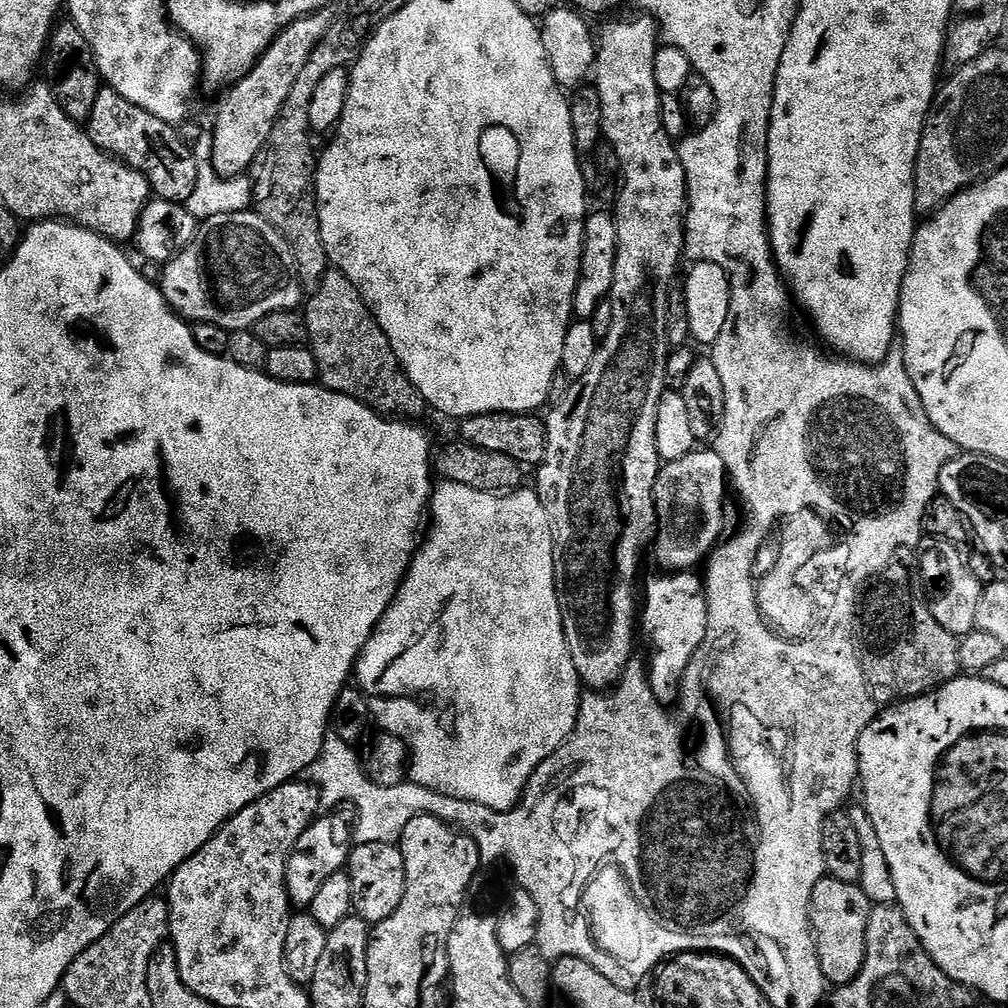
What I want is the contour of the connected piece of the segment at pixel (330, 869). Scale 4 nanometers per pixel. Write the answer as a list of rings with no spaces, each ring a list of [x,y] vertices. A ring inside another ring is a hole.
[[[332,810],[317,815],[312,825],[298,838],[295,848],[288,854],[286,866],[286,890],[288,903],[296,910],[311,909],[314,897],[320,893],[322,885],[339,872],[345,871],[348,856],[354,847],[354,820],[351,815],[343,816],[343,811]]]

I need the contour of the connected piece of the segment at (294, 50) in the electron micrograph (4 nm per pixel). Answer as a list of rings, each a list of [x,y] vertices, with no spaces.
[[[328,10],[312,12],[281,28],[271,46],[260,55],[259,62],[223,93],[224,101],[216,112],[216,125],[210,128],[212,166],[222,180],[243,177],[258,158],[262,146],[266,146],[266,138],[270,138],[270,130],[274,130],[274,122],[286,98],[290,98],[290,90],[294,90],[302,66],[306,66],[306,58],[314,54],[314,46],[318,46],[326,30],[330,30],[334,19],[330,13]]]

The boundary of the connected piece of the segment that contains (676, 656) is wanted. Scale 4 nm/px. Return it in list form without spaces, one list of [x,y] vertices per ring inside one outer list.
[[[695,571],[659,574],[642,588],[642,611],[638,616],[638,628],[652,647],[652,657],[646,663],[648,683],[661,704],[671,705],[676,689],[683,679],[688,663],[694,658],[702,638],[706,638],[708,607],[704,597],[704,585]]]

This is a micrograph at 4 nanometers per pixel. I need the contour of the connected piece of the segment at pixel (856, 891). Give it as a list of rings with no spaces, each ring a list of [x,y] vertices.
[[[830,875],[817,879],[814,894],[810,894],[808,917],[812,923],[812,935],[816,937],[818,962],[829,985],[848,984],[862,970],[866,956],[866,930],[873,907],[859,884],[838,882]]]

